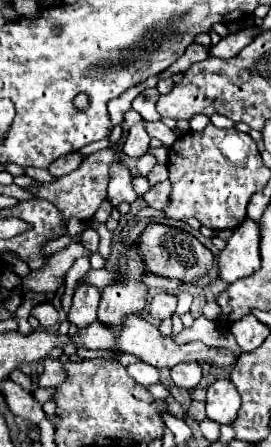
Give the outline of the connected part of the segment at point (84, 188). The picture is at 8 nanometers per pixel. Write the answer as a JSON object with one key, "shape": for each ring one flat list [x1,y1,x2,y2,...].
{"shape":[[104,148,104,150,98,150,98,152,90,154,90,156,86,156,86,158,82,160,82,164,80,164,76,170,72,170,70,174,60,176,60,178,56,178,54,182,44,182,44,184,42,184,42,182,36,182,34,186,30,186,30,188,26,188,26,190,30,190,30,192,34,194,34,198,52,202,52,204,58,208,58,212,62,214,64,224,66,224,70,218,74,218,74,216,76,216,78,220,82,220,82,222,90,222,92,216,94,216,94,212,98,210,98,206,106,200,106,188,108,188,108,182,110,182,110,164,112,164,116,158,120,158,120,164,122,164,124,168,128,168,128,170,136,168,142,176,148,176,150,170,152,170,154,164,156,164,156,160,152,158,152,154,144,154,142,158,130,158,130,156,126,156,122,150]]}

